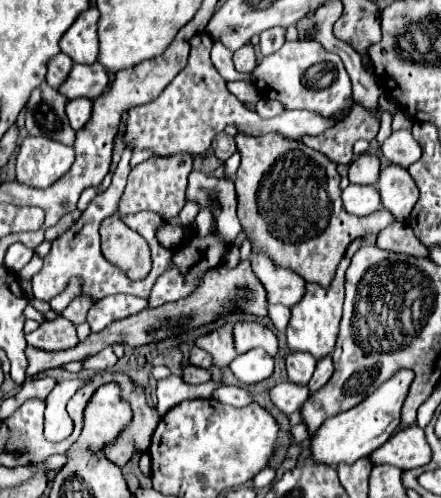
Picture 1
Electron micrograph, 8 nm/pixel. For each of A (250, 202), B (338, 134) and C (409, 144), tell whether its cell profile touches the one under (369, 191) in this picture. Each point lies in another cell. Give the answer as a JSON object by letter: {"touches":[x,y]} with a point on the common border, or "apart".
{"A":{"touches":[353,213]},"B":"apart","C":"apart"}

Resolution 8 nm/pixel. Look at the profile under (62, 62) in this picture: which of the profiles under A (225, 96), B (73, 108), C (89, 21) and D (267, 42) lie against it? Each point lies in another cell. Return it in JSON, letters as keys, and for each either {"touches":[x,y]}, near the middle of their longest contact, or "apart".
{"A":"apart","B":"apart","C":{"touches":[68,56]},"D":"apart"}

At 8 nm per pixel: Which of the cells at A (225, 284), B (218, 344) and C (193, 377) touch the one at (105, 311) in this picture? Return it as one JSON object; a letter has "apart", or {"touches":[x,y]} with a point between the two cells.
{"A":{"touches":[120,318]},"B":"apart","C":"apart"}

